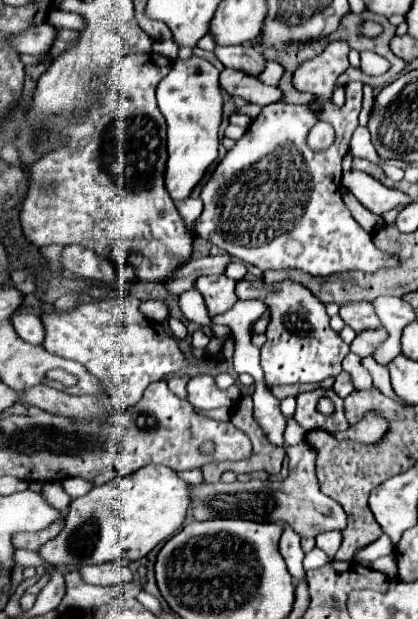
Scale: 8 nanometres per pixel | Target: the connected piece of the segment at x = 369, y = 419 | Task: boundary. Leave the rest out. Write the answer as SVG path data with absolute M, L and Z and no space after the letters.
M366 415L360 423L348 427L344 433L332 433L336 439L354 439L360 443L376 443L384 437L388 423L378 415Z

